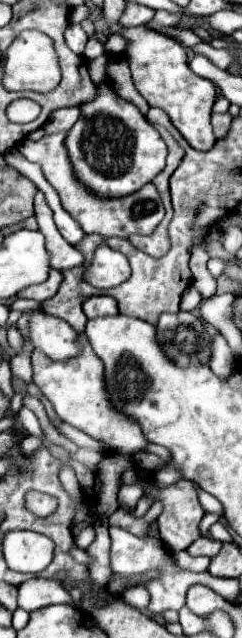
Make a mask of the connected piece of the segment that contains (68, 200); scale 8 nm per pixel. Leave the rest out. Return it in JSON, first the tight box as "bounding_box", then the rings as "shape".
{"bounding_box":[18,132,164,238],"shape":[[[64,132],[52,134],[52,136],[44,136],[38,142],[28,138],[18,146],[18,152],[26,160],[42,164],[46,180],[54,186],[54,190],[58,192],[58,196],[62,200],[64,210],[80,224],[80,228],[86,234],[100,234],[102,238],[112,238],[112,236],[130,238],[132,234],[152,234],[154,228],[164,218],[164,206],[162,206],[156,186],[148,184],[148,186],[140,188],[136,194],[130,194],[124,198],[98,198],[98,196],[94,196],[78,180],[74,180],[72,166],[70,166],[66,148],[64,148],[64,136],[66,136]]]}

